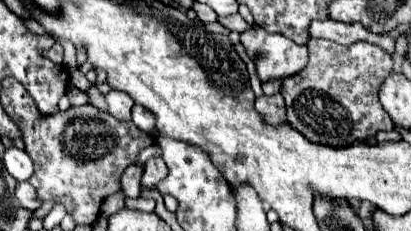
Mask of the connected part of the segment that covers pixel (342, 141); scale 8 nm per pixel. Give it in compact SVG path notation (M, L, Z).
M310 39L308 43L310 61L306 69L296 73L294 77L288 77L282 81L282 97L286 101L288 111L288 123L300 131L308 141L312 143L324 143L328 147L346 147L356 141L368 141L378 131L392 131L394 123L382 109L378 101L378 89L384 83L384 79L392 73L392 57L386 55L380 47L374 47L370 43L354 43L350 47L338 45L334 41L320 41Z

